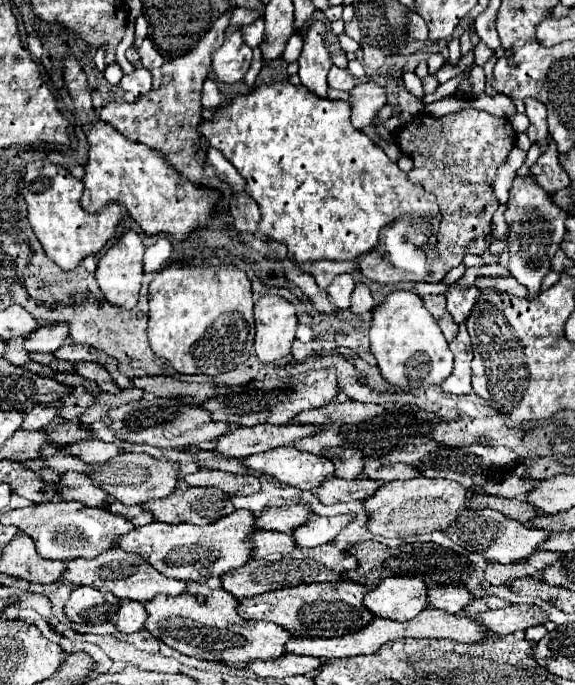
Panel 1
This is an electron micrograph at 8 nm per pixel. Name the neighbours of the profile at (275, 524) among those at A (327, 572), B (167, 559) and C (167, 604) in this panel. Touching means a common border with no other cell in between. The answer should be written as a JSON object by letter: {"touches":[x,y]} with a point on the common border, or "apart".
{"A":{"touches":[273,530]},"B":{"touches":[253,522]},"C":"apart"}

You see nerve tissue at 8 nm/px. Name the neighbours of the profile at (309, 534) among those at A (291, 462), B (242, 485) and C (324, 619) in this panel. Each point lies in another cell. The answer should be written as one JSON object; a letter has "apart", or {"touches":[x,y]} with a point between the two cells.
{"A":"apart","B":"apart","C":"apart"}

